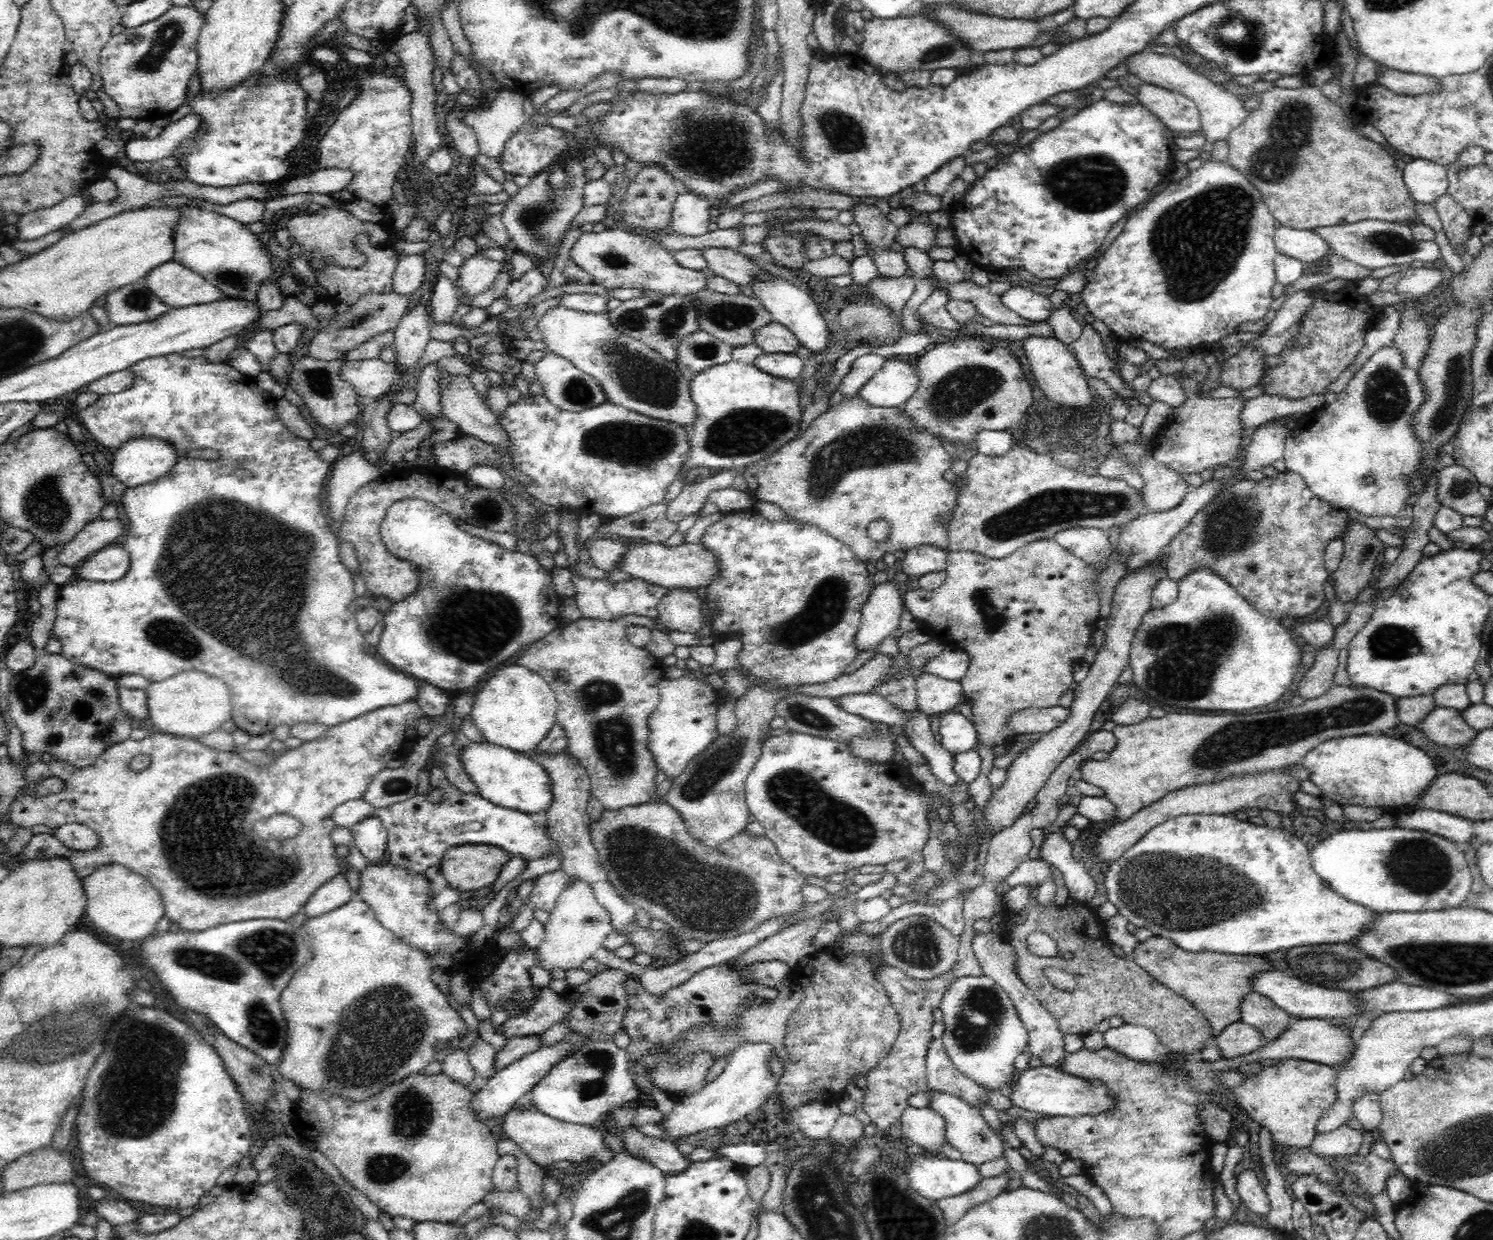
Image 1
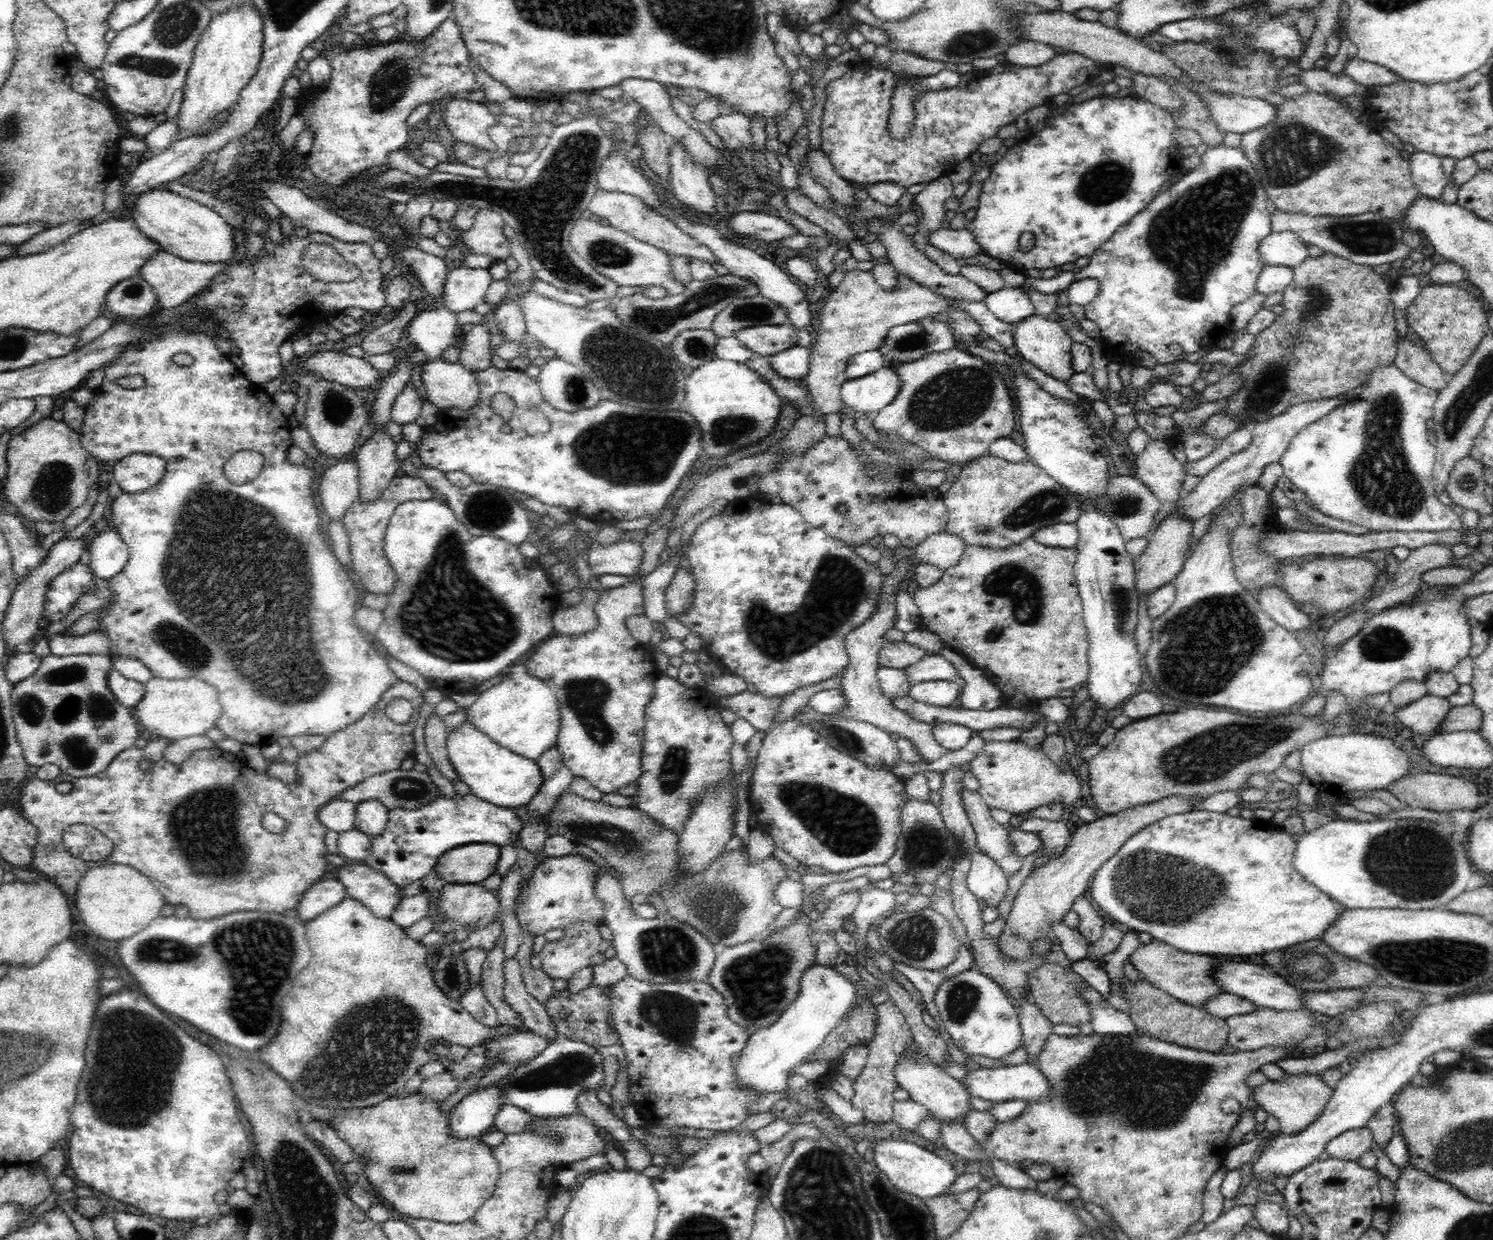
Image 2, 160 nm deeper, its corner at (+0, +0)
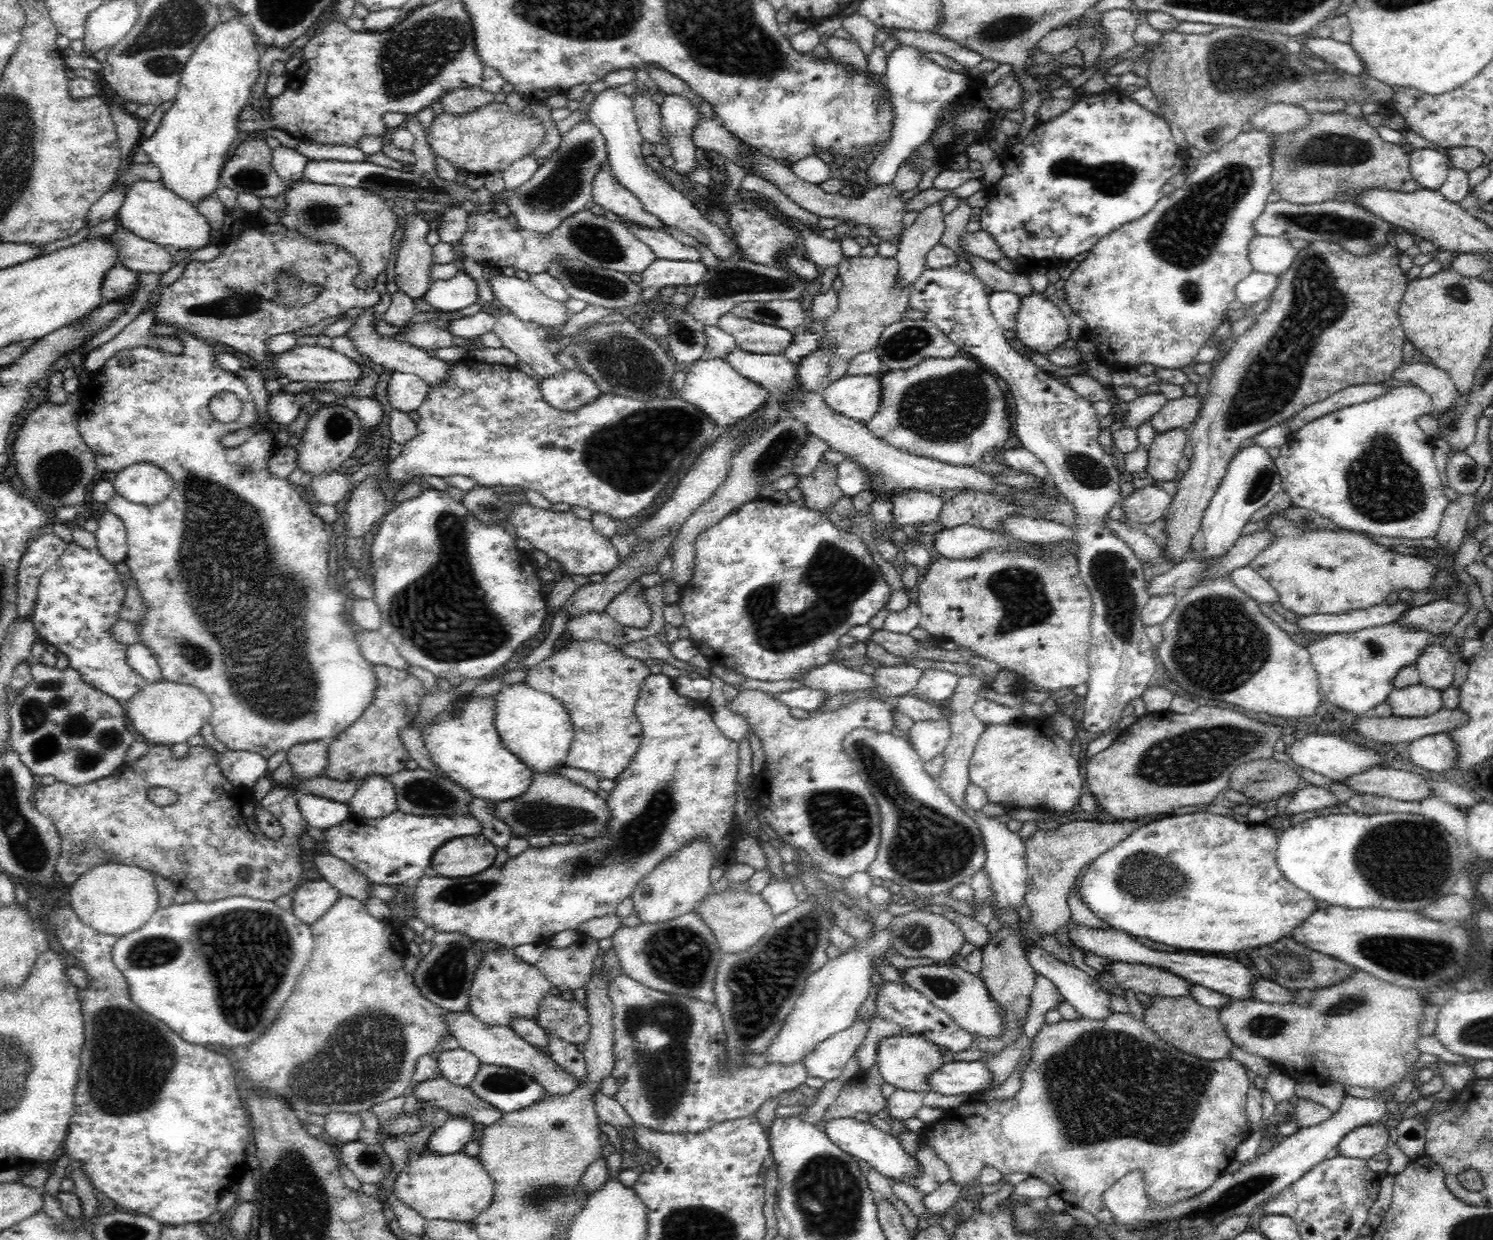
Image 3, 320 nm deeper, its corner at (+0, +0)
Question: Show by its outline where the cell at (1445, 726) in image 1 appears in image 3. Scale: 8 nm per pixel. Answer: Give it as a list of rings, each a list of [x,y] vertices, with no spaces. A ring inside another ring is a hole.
[[[1420,682],[1405,688],[1394,687],[1385,703],[1390,705],[1393,716],[1423,718],[1443,708],[1441,695],[1442,691],[1430,689]]]

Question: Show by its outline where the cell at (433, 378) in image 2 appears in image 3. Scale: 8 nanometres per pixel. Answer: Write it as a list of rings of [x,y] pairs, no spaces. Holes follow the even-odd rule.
[[[365,312],[360,314],[355,323],[348,329],[346,335],[352,340],[356,351],[374,364],[380,364],[391,372],[400,371],[419,376],[427,386],[436,386],[444,380],[444,374],[448,372],[448,363],[436,357],[429,356],[423,349],[402,343],[396,336],[384,336],[377,332],[373,324],[373,313]]]

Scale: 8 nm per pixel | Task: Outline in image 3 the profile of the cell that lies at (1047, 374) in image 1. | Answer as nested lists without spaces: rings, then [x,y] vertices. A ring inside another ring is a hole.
[[[1032,290],[1019,298],[1015,332],[1021,346],[1048,353],[1067,340],[1068,321],[1046,294]]]

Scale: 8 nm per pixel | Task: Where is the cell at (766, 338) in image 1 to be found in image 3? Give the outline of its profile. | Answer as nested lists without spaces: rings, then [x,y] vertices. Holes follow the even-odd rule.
[[[725,312],[716,324],[734,337],[736,347],[753,354],[778,354],[792,343],[791,331]]]

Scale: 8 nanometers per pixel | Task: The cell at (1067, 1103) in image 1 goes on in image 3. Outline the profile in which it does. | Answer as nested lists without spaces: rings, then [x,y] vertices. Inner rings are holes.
[[[984,1060],[943,1063],[926,1076],[928,1090],[944,1096],[978,1093],[990,1084],[990,1080],[992,1075]]]

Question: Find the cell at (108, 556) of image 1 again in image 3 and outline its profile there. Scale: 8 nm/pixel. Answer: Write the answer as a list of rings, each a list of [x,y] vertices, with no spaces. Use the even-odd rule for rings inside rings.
[[[109,510],[99,516],[98,524],[95,536],[101,554],[112,564],[125,560],[128,552],[125,524]]]

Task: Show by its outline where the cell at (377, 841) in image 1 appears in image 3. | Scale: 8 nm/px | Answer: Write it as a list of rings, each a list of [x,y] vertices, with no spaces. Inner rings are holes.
[[[370,773],[356,788],[349,802],[350,812],[364,818],[383,818],[397,810],[394,783],[383,773]]]

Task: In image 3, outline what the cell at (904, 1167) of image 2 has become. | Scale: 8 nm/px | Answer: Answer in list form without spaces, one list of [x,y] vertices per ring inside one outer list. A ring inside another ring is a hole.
[[[854,1117],[828,1118],[828,1120],[824,1120],[824,1124],[821,1124],[820,1128],[826,1133],[832,1144],[838,1145],[840,1150],[843,1150],[844,1153],[850,1155],[853,1159],[867,1162],[872,1169],[888,1179],[912,1184],[913,1180],[909,1181],[909,1177],[917,1174],[916,1162],[906,1155],[904,1148],[902,1148],[895,1136],[892,1137],[892,1135],[882,1132],[870,1122],[859,1121]]]

